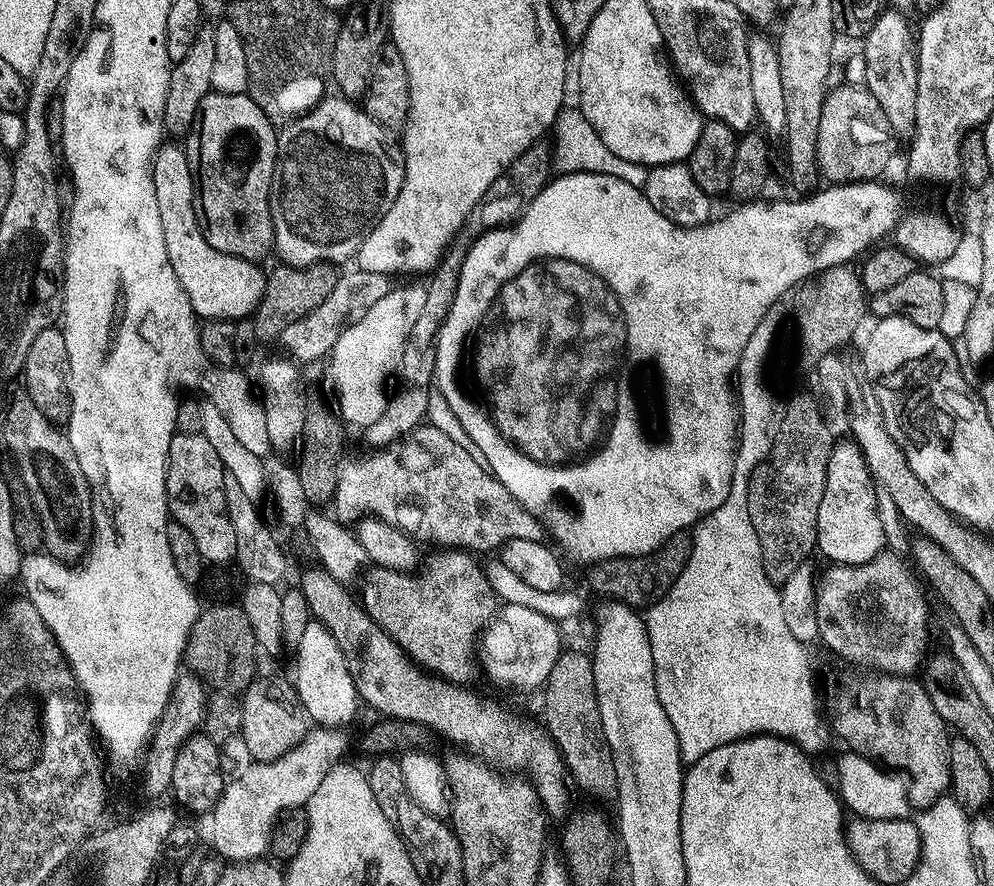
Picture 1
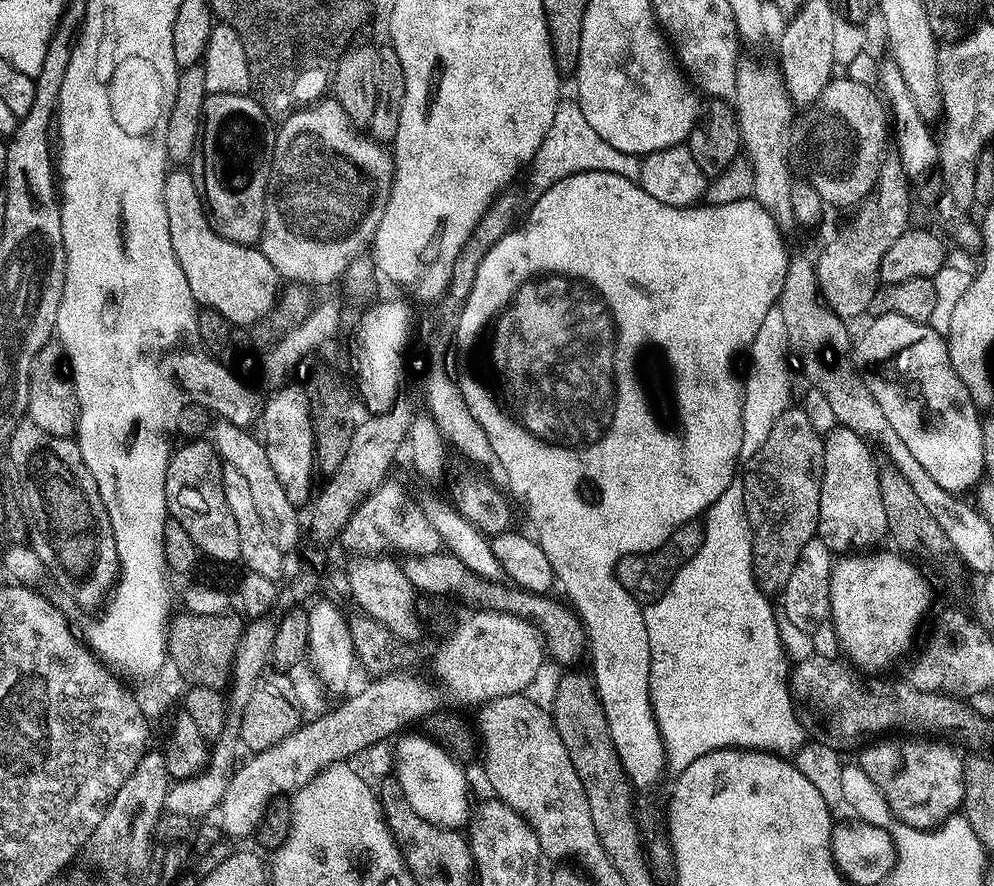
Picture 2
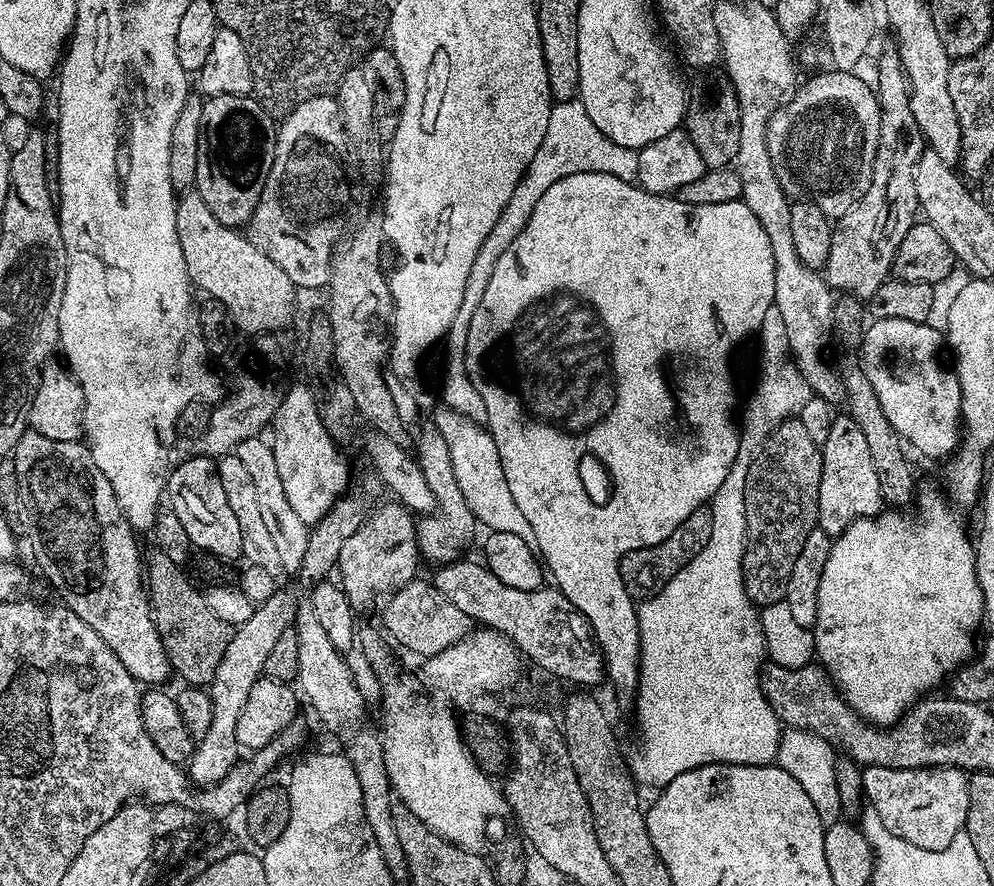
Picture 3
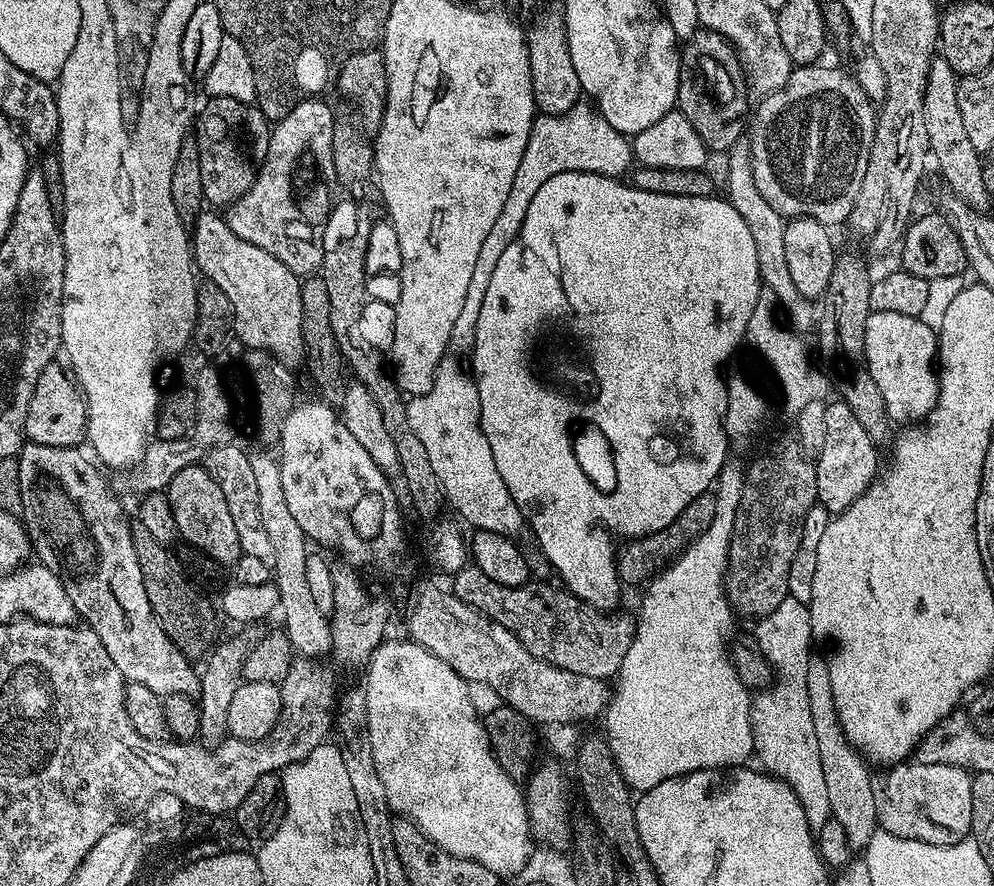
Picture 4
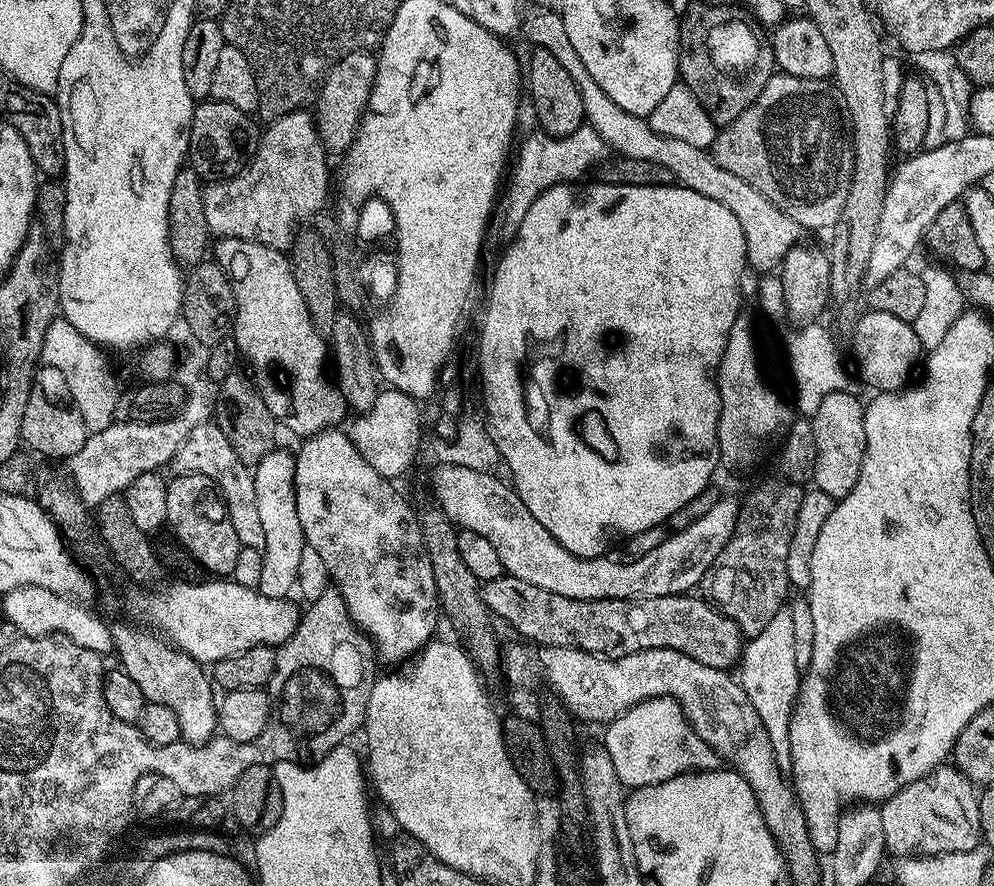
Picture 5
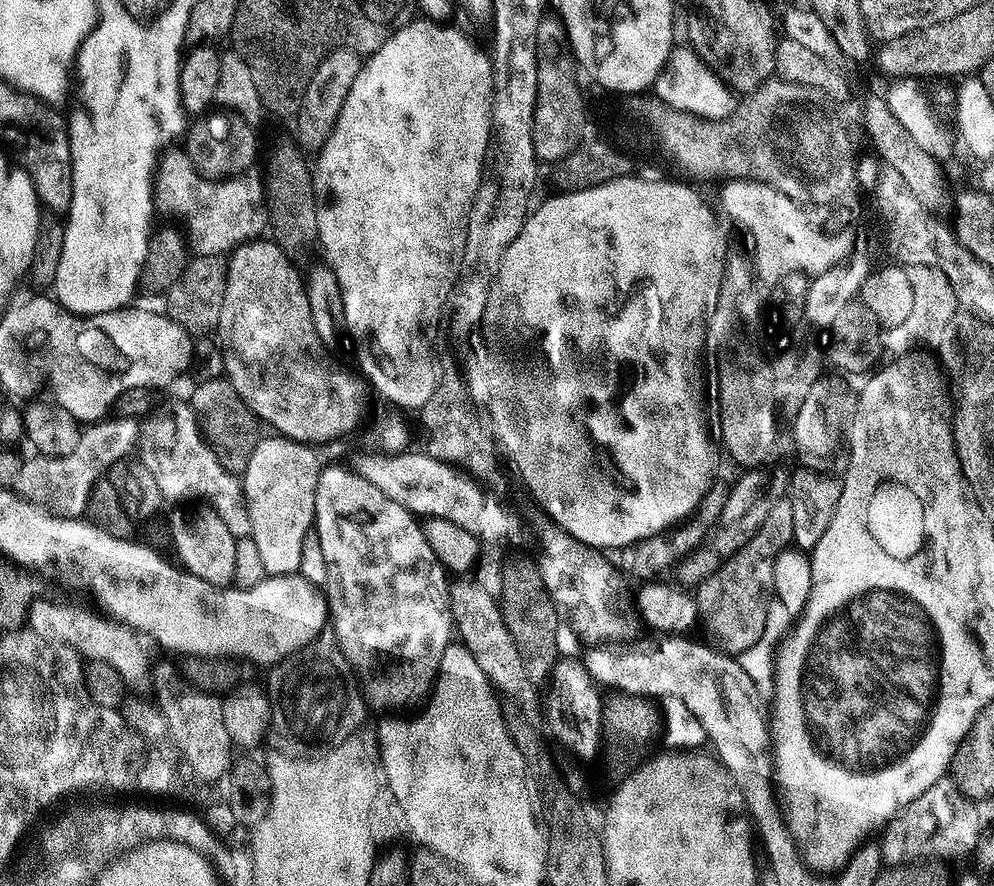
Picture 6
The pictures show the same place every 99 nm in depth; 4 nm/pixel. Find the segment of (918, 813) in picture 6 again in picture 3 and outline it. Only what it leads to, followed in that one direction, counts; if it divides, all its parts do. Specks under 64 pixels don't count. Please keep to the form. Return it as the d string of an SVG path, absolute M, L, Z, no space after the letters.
M873 764L863 769L863 795L872 803L871 811L885 832L923 848L944 848L957 832L965 831L968 806L968 779L963 771L951 766L932 768L891 768Z

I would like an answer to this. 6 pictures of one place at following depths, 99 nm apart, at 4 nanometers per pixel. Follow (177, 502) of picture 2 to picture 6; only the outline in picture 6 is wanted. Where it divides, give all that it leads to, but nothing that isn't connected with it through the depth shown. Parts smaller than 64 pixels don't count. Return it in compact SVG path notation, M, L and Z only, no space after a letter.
M192 502L189 508L176 506L170 515L172 529L172 546L174 556L182 565L183 571L196 575L204 582L222 587L232 584L234 578L234 546L237 537L226 530L226 522L212 509L207 502Z

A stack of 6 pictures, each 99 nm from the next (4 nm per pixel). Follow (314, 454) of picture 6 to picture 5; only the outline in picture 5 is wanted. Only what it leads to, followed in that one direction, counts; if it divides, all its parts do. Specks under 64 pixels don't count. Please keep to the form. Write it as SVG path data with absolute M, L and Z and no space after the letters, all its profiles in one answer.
M275 448L253 469L255 493L258 501L258 514L261 516L262 530L265 531L266 546L263 554L261 581L257 588L264 597L287 599L296 588L299 559L306 547L304 531L298 517L296 496L295 455Z

